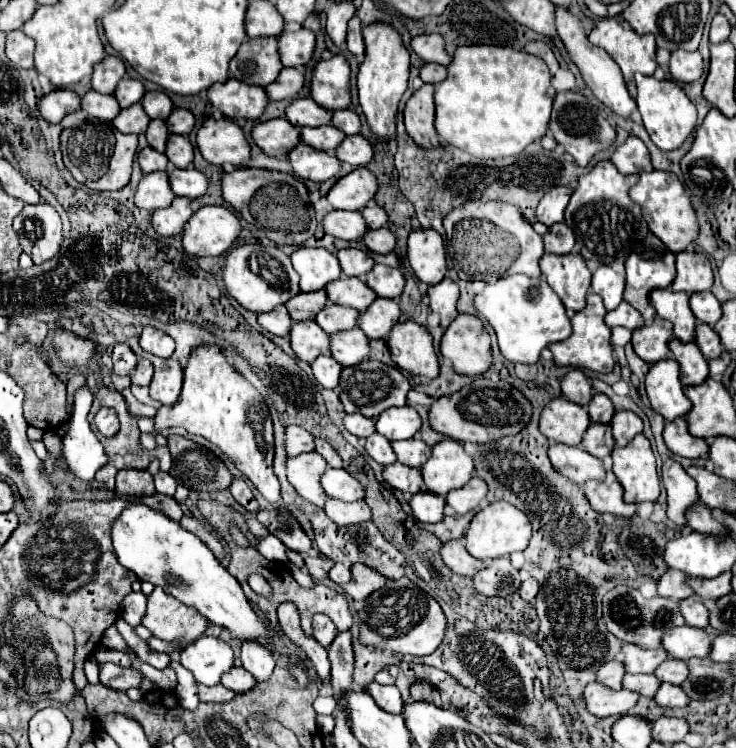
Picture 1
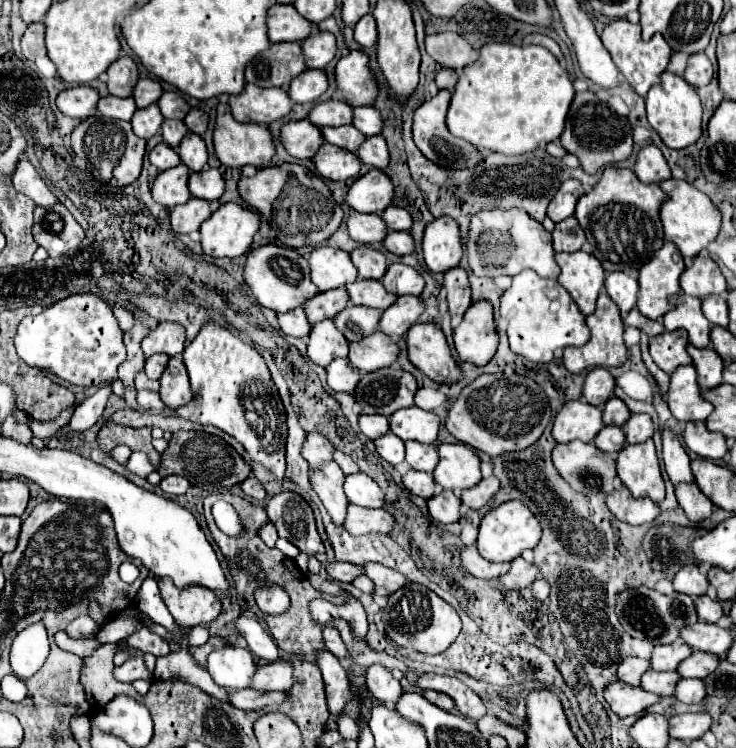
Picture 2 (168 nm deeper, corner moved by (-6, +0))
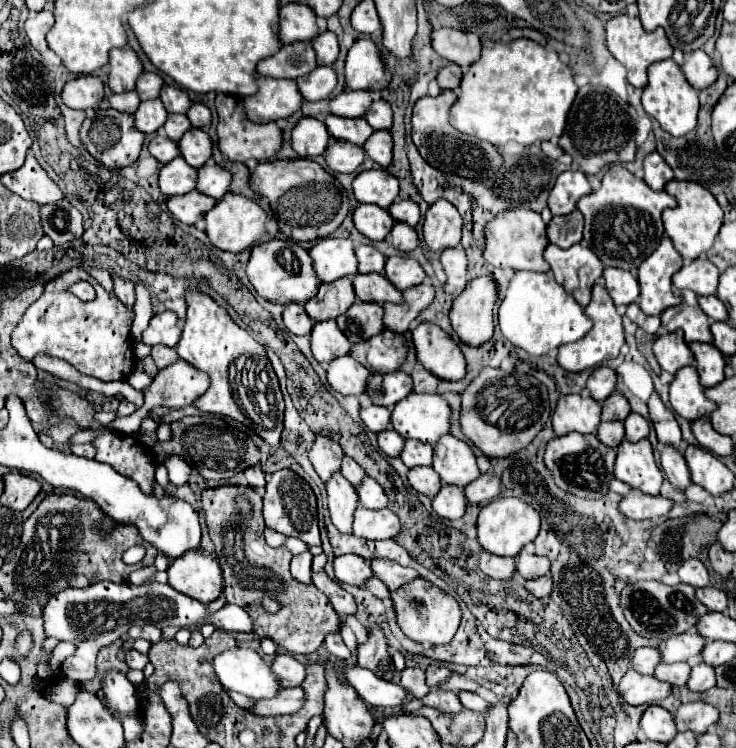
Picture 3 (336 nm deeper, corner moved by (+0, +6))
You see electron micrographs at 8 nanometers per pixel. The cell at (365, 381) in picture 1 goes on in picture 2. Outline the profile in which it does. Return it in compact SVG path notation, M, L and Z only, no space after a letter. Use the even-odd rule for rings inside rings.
M392 365L372 373L362 373L354 397L364 413L390 417L394 411L414 405L416 389L416 379L408 371Z

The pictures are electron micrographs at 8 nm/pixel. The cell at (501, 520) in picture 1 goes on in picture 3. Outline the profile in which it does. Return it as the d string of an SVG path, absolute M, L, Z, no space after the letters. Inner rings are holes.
M498 497L482 507L478 515L478 541L480 545L502 557L516 557L526 543L532 543L540 531L540 515L534 507L518 497Z

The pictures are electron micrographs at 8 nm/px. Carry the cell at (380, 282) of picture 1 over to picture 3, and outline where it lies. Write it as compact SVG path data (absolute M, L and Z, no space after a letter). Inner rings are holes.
M390 257L390 259L386 259L384 275L400 291L410 289L410 287L414 287L426 279L424 269L412 257Z

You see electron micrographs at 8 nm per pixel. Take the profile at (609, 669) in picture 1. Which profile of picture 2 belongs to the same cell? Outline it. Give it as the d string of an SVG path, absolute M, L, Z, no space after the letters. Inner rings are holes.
M626 657L620 667L618 667L618 679L624 681L626 685L640 685L640 675L648 669L648 661L646 659L640 659L640 657Z

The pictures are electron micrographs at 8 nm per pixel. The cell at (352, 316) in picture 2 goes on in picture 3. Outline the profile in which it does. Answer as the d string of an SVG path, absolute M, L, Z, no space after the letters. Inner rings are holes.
M356 301L344 315L336 319L336 323L352 343L362 343L362 339L368 339L384 329L382 315L382 305Z

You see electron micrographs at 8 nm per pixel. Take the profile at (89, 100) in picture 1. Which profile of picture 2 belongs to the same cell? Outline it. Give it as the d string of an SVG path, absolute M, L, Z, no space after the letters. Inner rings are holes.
M102 97L98 101L98 113L104 117L112 117L112 119L122 119L122 121L130 121L132 115L136 111L136 103L132 101L132 97L122 99L122 97Z

